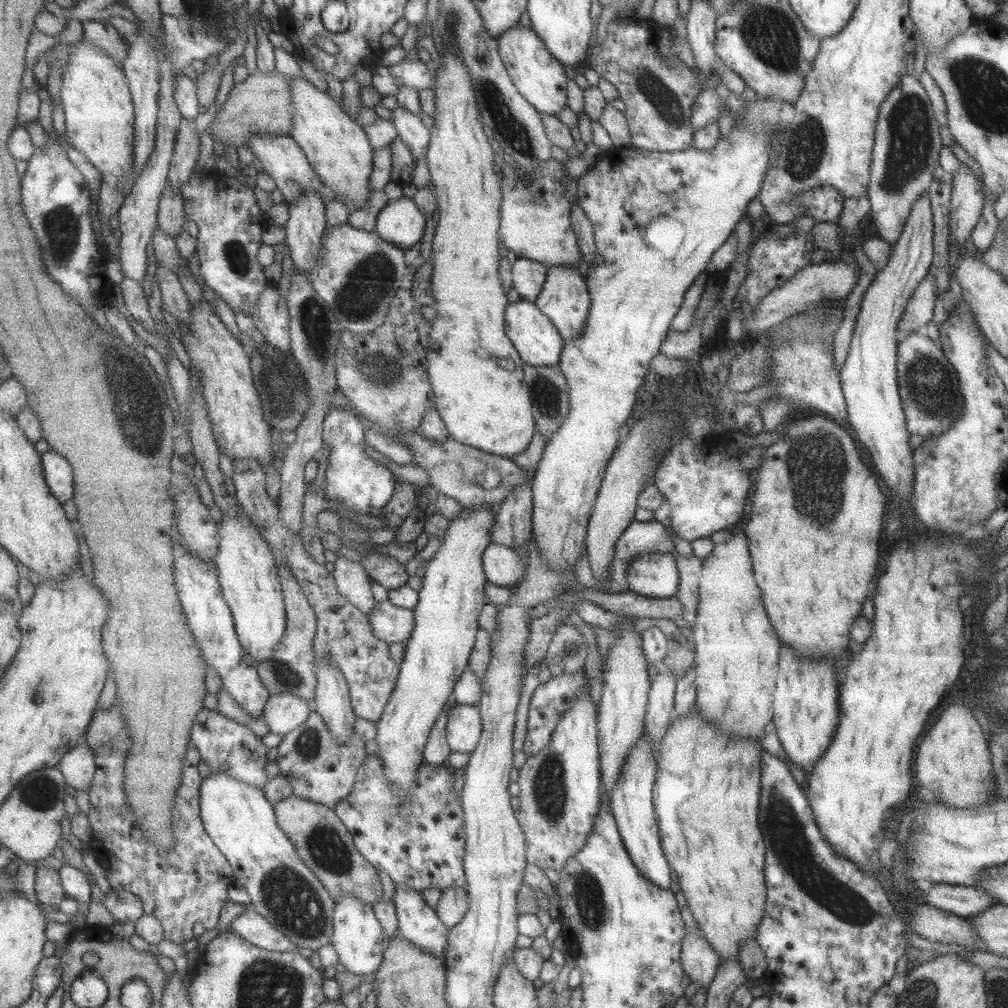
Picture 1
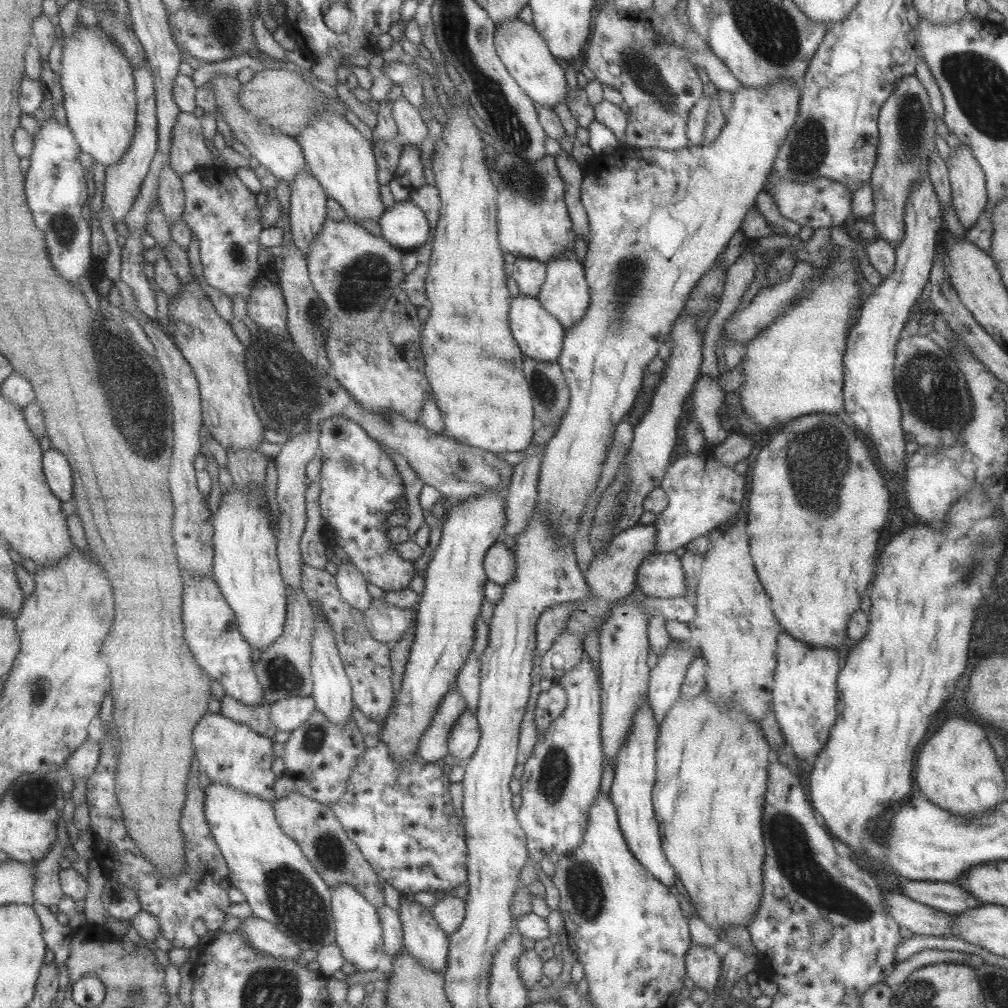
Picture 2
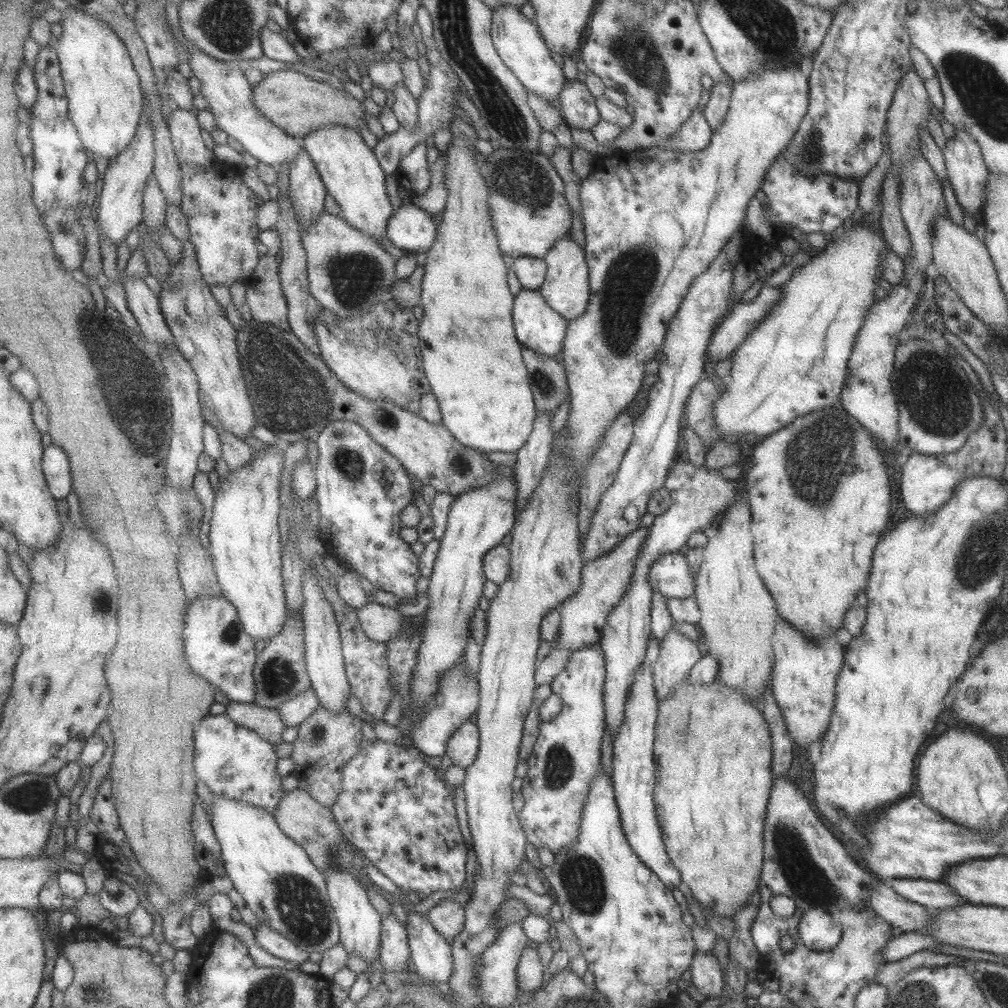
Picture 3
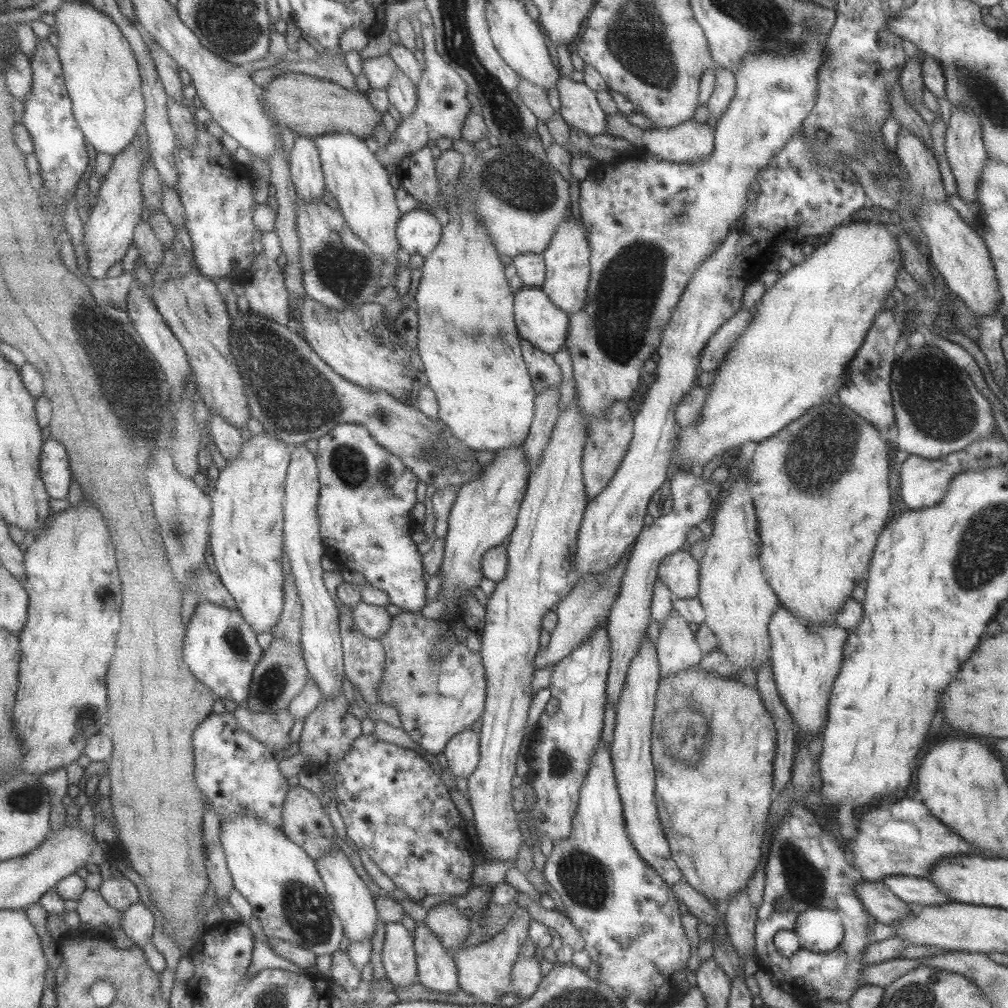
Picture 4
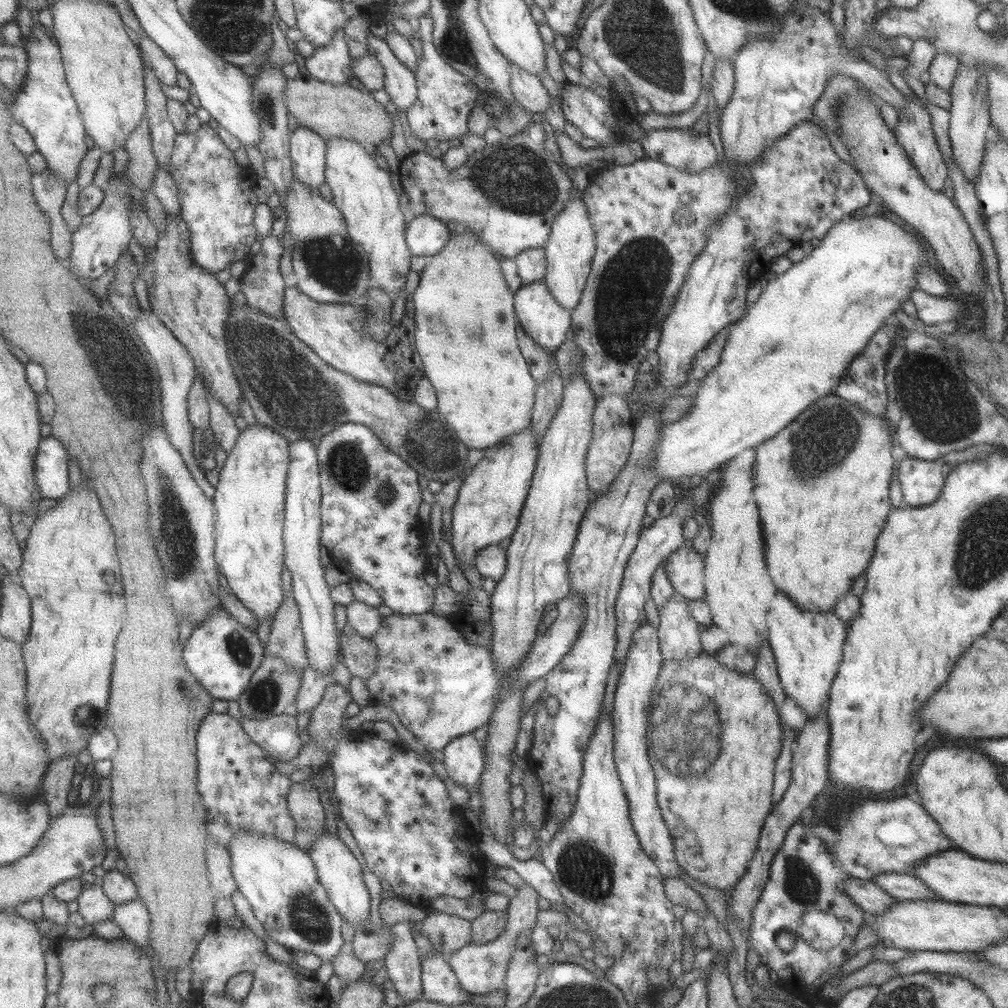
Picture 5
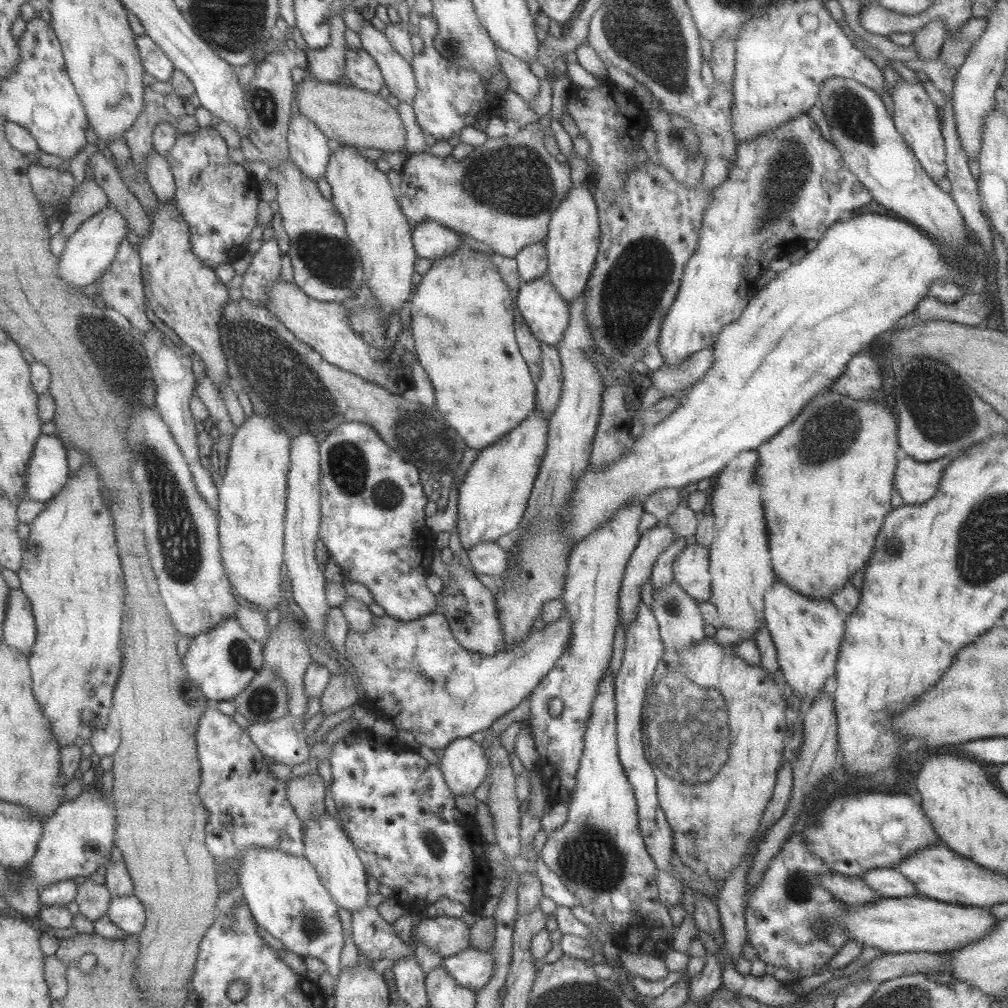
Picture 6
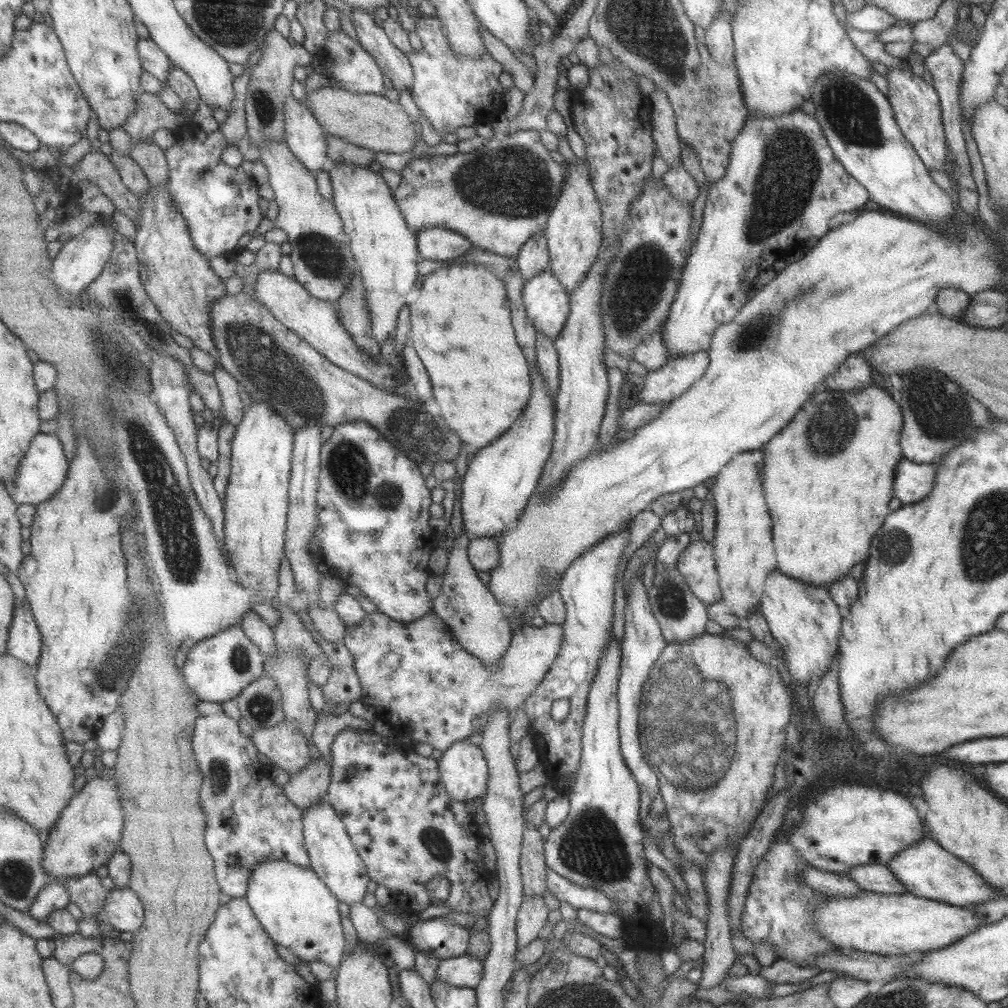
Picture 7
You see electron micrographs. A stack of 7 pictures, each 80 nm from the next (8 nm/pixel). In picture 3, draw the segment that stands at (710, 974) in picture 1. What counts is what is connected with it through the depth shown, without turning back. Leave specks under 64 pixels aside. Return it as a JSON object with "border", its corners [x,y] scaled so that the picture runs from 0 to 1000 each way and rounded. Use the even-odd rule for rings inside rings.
{"border":[[[689,942],[684,955],[685,972],[701,991],[713,989],[717,976],[717,964],[705,943]]]}

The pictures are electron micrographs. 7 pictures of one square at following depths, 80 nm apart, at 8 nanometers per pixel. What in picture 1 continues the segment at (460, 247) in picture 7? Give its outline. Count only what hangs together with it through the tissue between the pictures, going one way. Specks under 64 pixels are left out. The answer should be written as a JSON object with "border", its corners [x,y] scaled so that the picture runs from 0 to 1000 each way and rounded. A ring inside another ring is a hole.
{"border":[[[399,194],[386,199],[375,211],[372,229],[384,240],[406,246],[419,234],[423,214],[408,196]]]}

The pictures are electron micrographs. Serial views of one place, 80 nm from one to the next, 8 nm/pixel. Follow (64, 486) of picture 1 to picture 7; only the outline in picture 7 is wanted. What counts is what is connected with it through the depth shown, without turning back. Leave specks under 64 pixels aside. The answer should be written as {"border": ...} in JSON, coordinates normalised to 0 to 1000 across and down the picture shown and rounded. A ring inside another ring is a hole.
{"border":[[[37,431],[37,434],[31,438],[29,449],[21,459],[20,468],[16,472],[11,487],[17,500],[34,500],[40,501],[42,498],[56,492],[61,483],[67,476],[70,457],[64,449],[63,438],[57,431]]]}

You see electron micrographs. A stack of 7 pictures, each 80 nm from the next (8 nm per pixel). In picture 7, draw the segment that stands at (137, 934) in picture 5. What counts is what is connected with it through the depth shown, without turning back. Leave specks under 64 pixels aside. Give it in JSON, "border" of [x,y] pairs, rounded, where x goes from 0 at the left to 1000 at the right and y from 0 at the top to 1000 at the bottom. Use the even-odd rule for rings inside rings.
{"border":[[[129,879],[111,882],[106,890],[102,910],[117,925],[135,927],[145,915],[143,895]]]}

